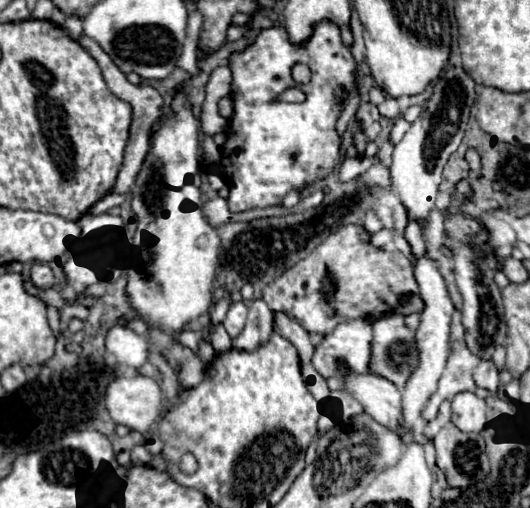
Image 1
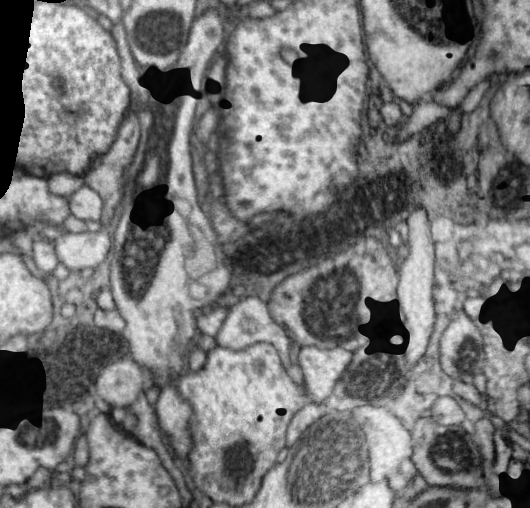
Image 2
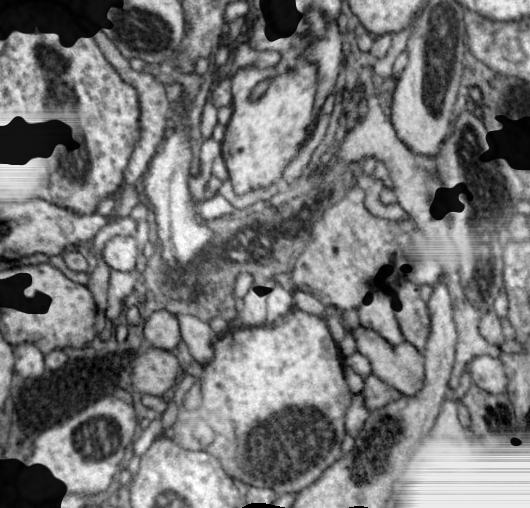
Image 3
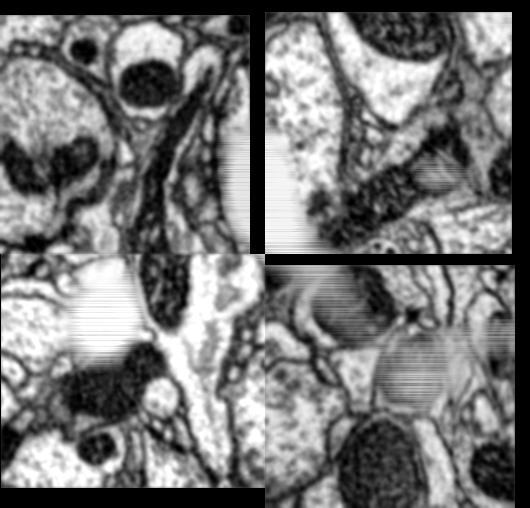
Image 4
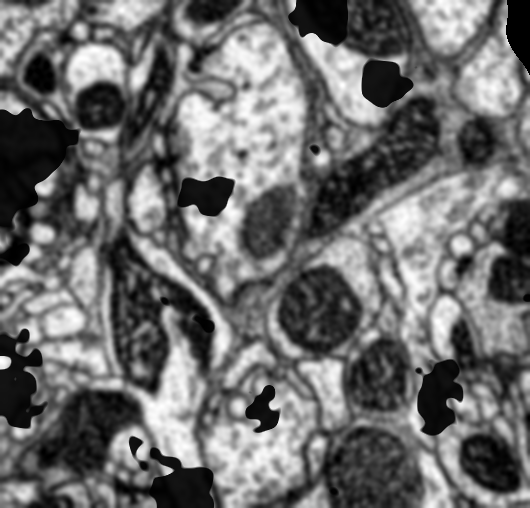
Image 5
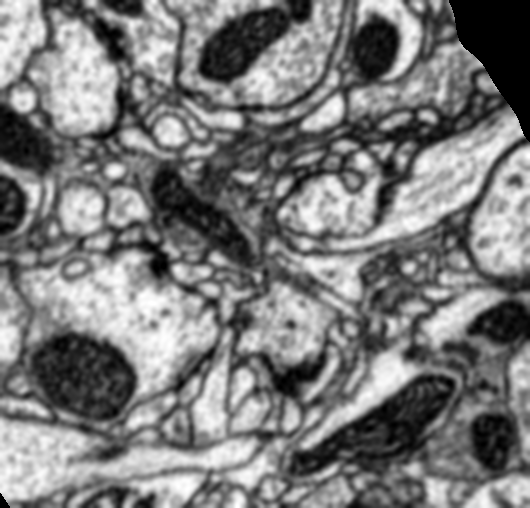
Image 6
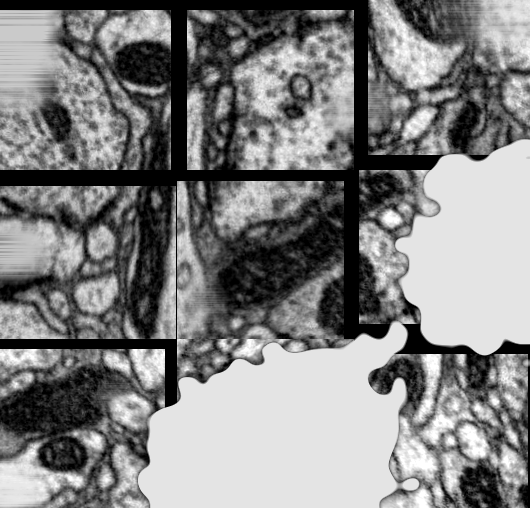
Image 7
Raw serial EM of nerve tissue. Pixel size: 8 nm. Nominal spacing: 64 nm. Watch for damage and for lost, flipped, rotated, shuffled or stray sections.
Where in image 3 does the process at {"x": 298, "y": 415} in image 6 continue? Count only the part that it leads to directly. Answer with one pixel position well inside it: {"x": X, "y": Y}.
{"x": 425, "y": 269}

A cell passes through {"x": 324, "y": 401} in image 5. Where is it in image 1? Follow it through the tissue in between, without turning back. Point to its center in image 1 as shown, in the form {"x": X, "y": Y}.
{"x": 349, "y": 342}

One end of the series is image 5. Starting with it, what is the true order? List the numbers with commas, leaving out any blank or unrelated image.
5, 4, 2, 7, 1, 3, 6

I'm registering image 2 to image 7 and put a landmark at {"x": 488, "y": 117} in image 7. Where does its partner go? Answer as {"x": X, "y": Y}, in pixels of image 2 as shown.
{"x": 469, "y": 131}

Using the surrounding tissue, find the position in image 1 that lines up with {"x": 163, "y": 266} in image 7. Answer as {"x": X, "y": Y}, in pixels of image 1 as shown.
{"x": 169, "y": 231}

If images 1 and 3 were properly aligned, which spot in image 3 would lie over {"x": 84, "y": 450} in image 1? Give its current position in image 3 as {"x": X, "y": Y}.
{"x": 112, "y": 419}

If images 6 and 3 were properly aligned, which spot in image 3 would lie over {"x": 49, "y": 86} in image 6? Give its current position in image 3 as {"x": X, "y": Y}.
{"x": 35, "y": 330}

